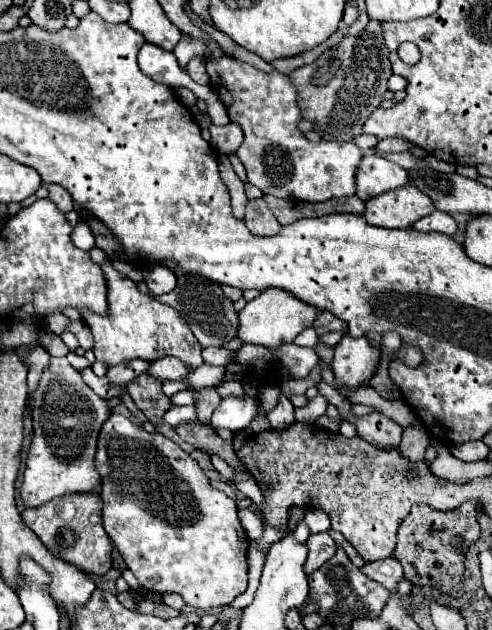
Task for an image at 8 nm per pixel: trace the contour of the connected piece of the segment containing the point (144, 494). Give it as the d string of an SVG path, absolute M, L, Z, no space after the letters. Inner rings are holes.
M112 413L100 429L94 459L94 467L100 473L100 495L104 499L104 529L144 589L180 593L186 605L200 611L224 607L246 591L246 551L250 539L240 525L236 503L226 493L210 487L208 477L186 451L168 437L148 433L130 419Z

